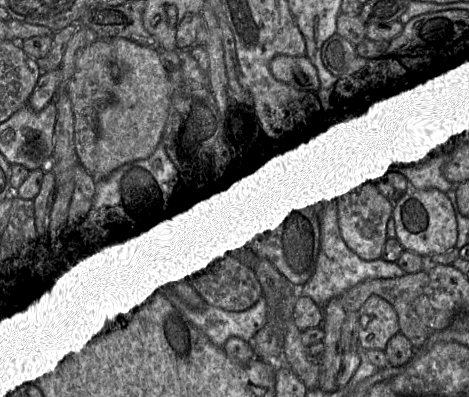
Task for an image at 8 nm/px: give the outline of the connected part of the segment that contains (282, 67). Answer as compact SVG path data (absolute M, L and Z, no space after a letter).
M276 56L269 65L272 75L279 81L314 94L318 98L320 81L314 65L306 57Z

